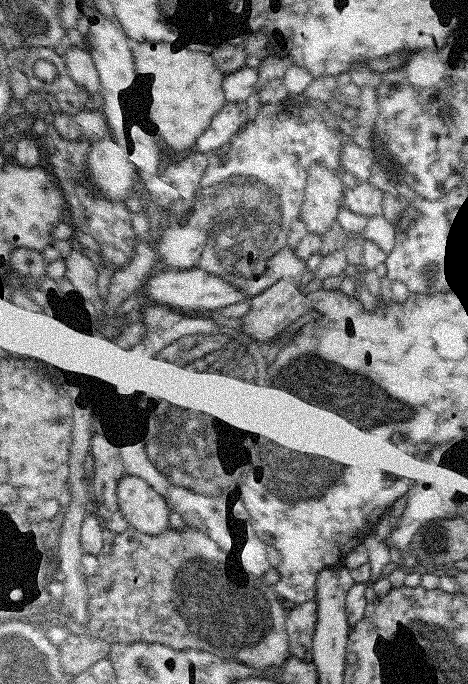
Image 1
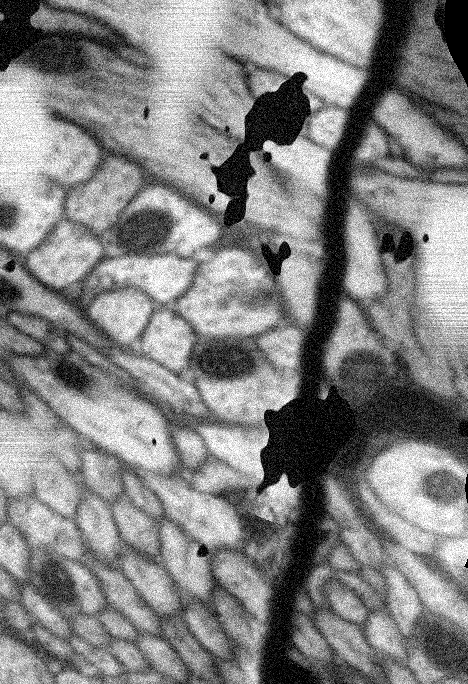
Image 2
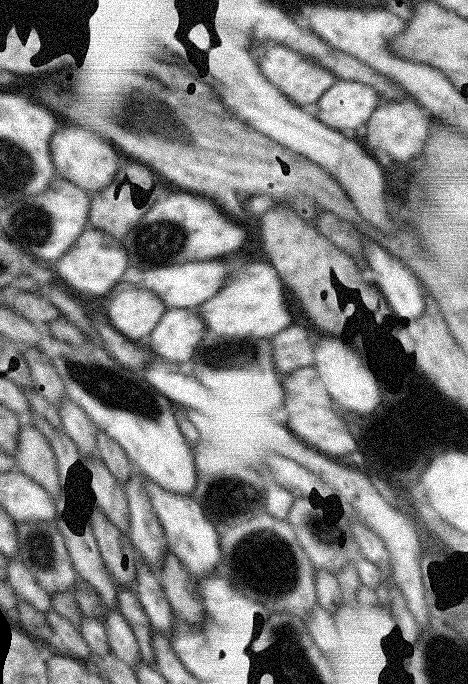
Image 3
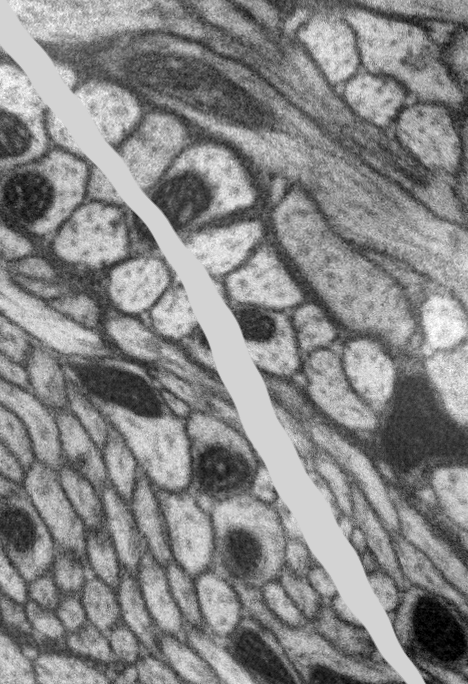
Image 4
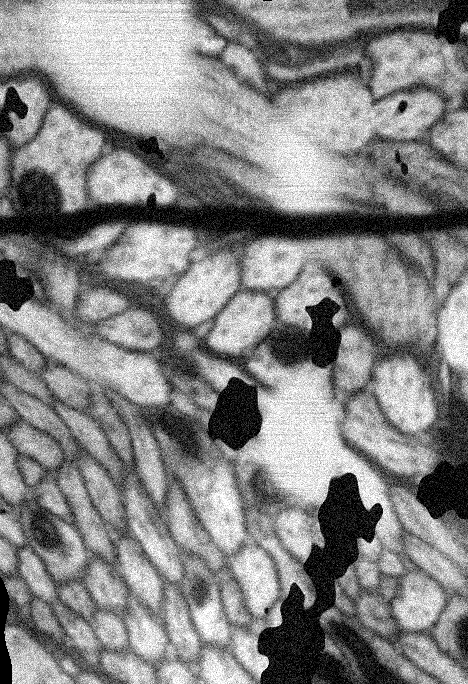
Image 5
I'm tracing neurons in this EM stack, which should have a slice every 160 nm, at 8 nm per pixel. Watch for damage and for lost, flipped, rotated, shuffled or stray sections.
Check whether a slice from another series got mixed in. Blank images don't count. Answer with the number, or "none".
1

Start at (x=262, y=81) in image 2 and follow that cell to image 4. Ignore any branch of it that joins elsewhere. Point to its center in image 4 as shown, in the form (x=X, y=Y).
(x=335, y=49)

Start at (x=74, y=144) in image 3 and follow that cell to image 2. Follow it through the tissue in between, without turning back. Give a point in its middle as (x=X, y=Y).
(x=69, y=156)

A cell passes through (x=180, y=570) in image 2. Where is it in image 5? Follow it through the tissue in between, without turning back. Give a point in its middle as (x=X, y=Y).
(x=148, y=458)

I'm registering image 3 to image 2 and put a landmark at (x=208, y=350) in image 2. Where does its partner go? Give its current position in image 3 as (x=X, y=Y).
(x=204, y=352)

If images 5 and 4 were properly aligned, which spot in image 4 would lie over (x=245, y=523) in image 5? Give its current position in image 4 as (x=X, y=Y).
(x=191, y=486)

